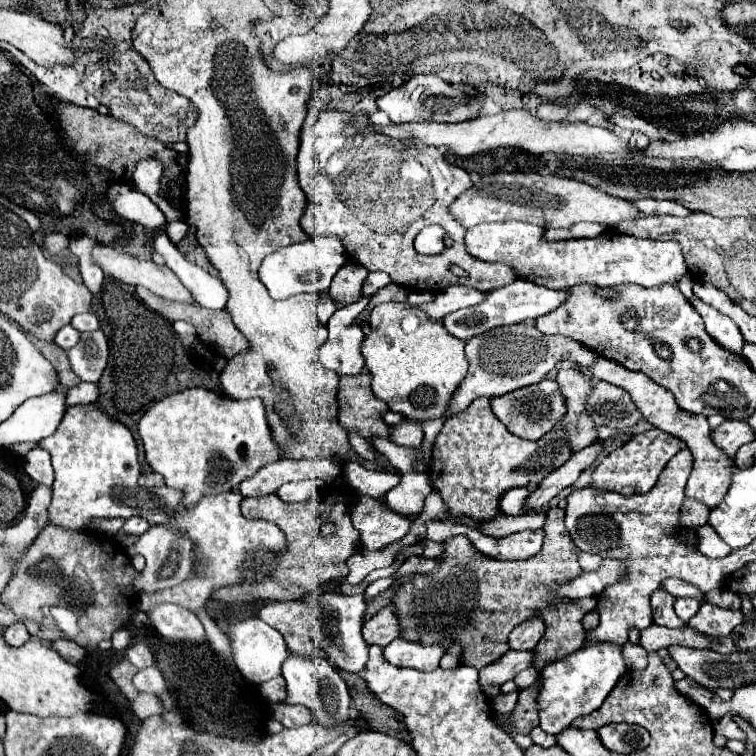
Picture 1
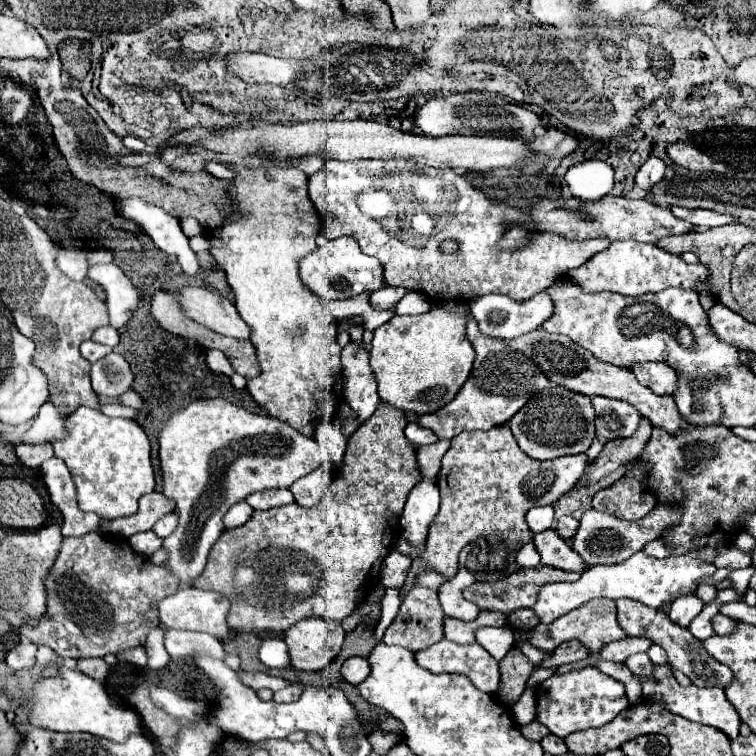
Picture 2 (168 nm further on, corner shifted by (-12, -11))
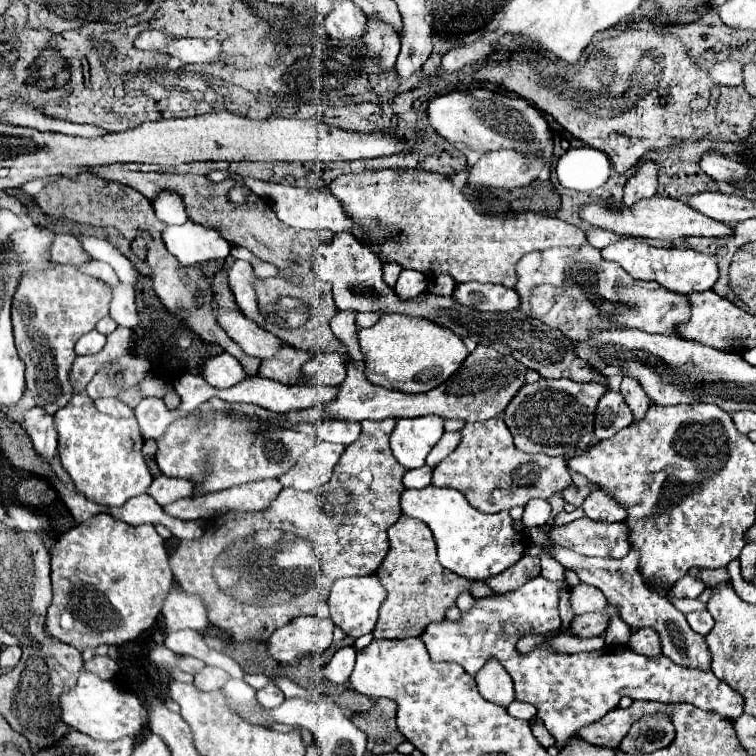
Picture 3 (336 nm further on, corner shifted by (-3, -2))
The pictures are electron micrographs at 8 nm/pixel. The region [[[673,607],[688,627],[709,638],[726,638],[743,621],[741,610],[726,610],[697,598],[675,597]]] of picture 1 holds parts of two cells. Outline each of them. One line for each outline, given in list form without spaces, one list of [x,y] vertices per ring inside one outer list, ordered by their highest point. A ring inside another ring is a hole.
[[[675,597],[673,607],[676,615],[687,623],[692,616],[698,613],[701,604],[703,601],[697,600],[697,598]]]
[[[703,601],[698,613],[690,618],[687,626],[709,638],[726,638],[743,621],[741,610],[726,610]]]

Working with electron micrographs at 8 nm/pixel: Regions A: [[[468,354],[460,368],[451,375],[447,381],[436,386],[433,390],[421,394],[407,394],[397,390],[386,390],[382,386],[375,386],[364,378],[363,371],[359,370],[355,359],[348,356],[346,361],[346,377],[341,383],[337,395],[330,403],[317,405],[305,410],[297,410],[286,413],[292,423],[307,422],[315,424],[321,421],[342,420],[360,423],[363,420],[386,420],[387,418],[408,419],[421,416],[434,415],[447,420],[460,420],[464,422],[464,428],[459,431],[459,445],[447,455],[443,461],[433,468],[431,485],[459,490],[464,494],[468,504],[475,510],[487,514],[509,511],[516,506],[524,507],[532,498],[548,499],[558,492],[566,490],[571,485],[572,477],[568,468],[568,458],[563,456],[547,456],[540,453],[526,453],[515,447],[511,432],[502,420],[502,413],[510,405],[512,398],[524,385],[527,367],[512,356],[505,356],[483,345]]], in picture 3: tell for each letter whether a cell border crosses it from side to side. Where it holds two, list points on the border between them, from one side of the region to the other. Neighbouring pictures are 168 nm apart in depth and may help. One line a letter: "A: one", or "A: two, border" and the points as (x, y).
A: two, border (500, 416), (492, 417), (485, 421), (464, 423)

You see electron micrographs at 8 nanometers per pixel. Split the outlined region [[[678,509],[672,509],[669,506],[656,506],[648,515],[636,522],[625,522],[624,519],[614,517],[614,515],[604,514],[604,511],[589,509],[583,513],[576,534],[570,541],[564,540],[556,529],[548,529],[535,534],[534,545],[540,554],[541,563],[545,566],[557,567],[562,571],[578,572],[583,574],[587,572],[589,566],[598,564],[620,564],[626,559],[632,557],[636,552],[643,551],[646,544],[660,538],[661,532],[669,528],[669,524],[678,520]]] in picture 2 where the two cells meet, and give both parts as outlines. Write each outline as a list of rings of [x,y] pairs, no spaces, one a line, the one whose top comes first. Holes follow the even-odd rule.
[[[656,506],[648,515],[636,522],[625,522],[604,511],[589,509],[583,513],[576,534],[570,540],[572,549],[580,554],[584,561],[591,565],[620,564],[632,557],[636,552],[643,551],[646,544],[660,538],[661,532],[669,528],[669,524],[678,520],[678,509],[669,506]]]
[[[548,529],[535,534],[534,545],[540,554],[541,563],[545,566],[557,567],[562,571],[583,574],[589,569],[581,555],[576,553],[570,541],[564,540],[556,529]]]

